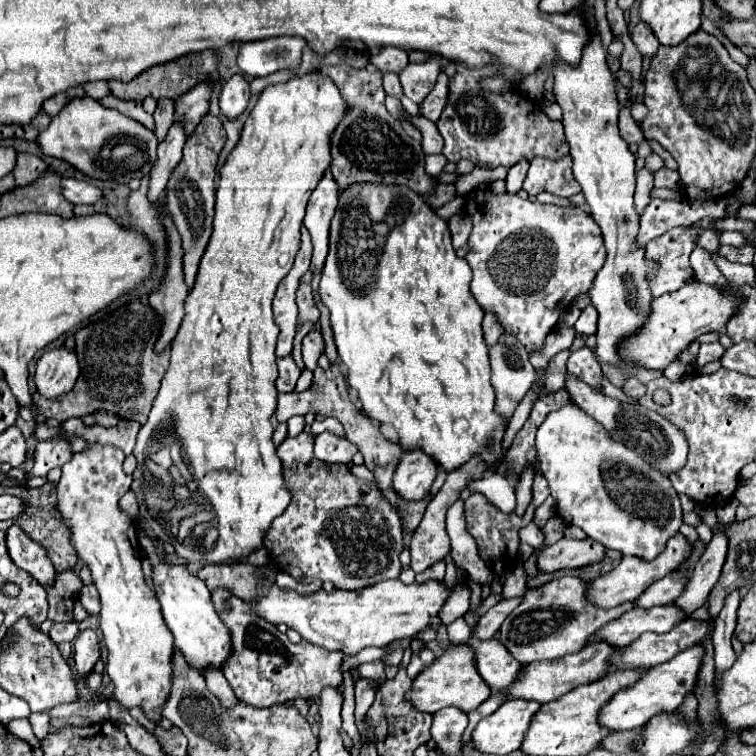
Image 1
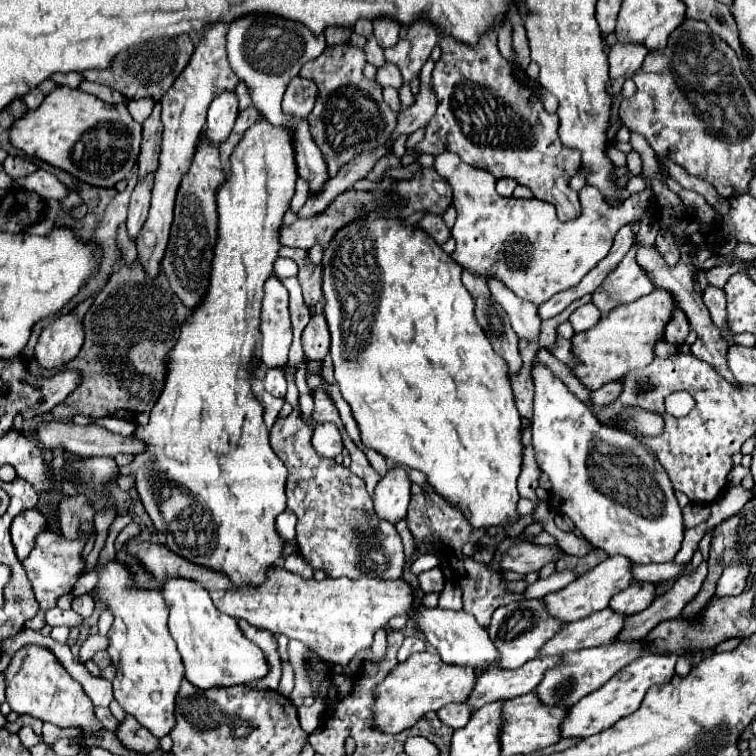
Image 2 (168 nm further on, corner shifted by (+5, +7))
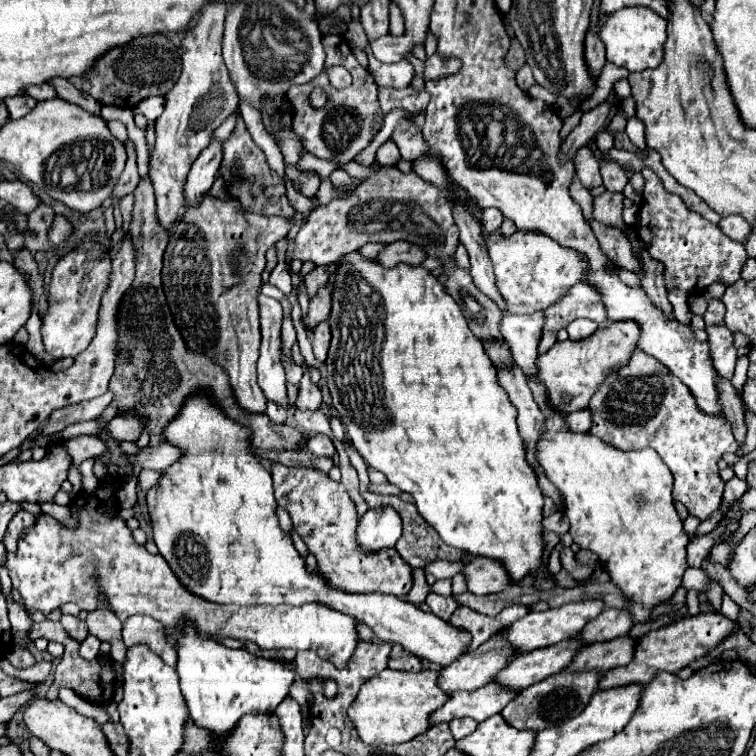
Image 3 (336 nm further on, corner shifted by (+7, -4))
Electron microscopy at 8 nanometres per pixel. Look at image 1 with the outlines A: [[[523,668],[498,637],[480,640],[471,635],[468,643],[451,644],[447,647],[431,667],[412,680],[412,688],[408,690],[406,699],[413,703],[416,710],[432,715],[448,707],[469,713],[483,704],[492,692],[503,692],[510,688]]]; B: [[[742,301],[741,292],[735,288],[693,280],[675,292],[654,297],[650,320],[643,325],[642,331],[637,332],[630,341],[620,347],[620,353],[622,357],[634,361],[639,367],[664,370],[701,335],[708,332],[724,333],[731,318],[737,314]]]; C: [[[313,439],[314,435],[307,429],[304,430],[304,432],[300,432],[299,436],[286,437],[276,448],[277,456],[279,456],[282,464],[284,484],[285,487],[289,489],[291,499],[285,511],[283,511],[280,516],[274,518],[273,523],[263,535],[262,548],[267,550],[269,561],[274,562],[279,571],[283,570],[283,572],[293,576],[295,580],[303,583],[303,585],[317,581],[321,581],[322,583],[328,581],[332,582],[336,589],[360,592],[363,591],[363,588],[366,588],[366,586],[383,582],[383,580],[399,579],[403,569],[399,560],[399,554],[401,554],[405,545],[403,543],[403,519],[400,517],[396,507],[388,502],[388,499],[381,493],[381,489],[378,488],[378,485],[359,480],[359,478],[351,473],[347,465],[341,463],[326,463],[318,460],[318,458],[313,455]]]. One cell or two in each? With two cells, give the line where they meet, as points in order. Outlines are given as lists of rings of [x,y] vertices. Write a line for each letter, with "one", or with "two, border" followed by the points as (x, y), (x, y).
A: two, border (467, 643), (474, 650), (475, 667), (479, 676), (492, 691)
B: one
C: one

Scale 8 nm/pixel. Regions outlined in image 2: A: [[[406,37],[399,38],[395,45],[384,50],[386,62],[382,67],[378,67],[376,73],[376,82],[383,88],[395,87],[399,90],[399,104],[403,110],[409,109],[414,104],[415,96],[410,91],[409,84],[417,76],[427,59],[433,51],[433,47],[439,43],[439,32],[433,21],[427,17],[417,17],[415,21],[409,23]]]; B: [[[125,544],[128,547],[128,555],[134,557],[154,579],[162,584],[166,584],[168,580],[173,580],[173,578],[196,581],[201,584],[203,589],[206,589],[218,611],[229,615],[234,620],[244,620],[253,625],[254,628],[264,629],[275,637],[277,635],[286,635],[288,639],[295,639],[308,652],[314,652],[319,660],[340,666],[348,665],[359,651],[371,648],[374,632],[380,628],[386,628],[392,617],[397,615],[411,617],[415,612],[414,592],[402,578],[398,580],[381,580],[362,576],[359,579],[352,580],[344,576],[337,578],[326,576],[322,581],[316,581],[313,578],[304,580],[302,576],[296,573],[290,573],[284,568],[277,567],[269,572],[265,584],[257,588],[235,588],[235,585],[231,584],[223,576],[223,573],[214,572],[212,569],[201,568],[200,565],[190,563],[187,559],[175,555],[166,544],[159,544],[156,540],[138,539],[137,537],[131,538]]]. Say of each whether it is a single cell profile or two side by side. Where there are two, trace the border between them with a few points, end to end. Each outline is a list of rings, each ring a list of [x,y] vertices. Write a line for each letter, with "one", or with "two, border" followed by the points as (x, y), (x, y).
A: two, border (386, 61), (392, 62), (401, 73), (404, 83), (399, 90)
B: one

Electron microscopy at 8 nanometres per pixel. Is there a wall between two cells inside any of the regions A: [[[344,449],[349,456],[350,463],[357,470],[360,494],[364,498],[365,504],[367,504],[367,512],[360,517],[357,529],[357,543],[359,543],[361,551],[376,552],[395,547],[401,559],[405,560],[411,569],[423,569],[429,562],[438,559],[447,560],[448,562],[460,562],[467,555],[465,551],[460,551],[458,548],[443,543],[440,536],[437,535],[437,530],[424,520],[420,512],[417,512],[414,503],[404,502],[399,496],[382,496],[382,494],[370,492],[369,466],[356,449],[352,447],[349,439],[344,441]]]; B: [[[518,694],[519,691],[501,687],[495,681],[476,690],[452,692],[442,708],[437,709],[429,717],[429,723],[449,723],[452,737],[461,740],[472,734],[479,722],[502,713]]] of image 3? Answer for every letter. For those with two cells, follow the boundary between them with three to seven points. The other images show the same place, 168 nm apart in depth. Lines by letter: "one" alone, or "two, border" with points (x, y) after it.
A: two, border (367, 509), (392, 506), (397, 511), (402, 523), (402, 534), (395, 546)
B: two, border (478, 722), (467, 716), (453, 718), (449, 723)

